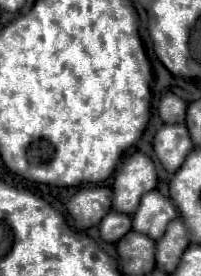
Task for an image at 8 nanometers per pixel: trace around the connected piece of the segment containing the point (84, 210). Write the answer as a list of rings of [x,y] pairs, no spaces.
[[[105,186],[81,188],[67,202],[67,212],[73,218],[77,230],[87,230],[91,226],[97,226],[109,210],[111,210],[111,190]]]

